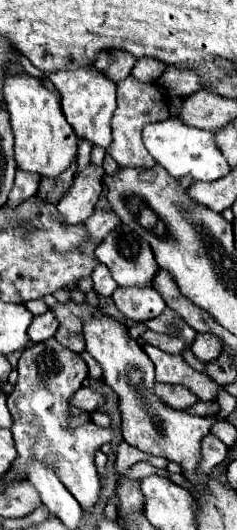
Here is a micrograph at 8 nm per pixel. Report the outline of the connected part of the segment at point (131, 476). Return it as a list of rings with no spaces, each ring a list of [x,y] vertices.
[[[141,461],[134,464],[130,469],[121,474],[119,477],[121,479],[138,480],[143,479],[151,474],[157,474],[166,478],[169,478],[170,476],[170,473],[167,471],[167,469],[159,469],[152,466],[147,461]]]

